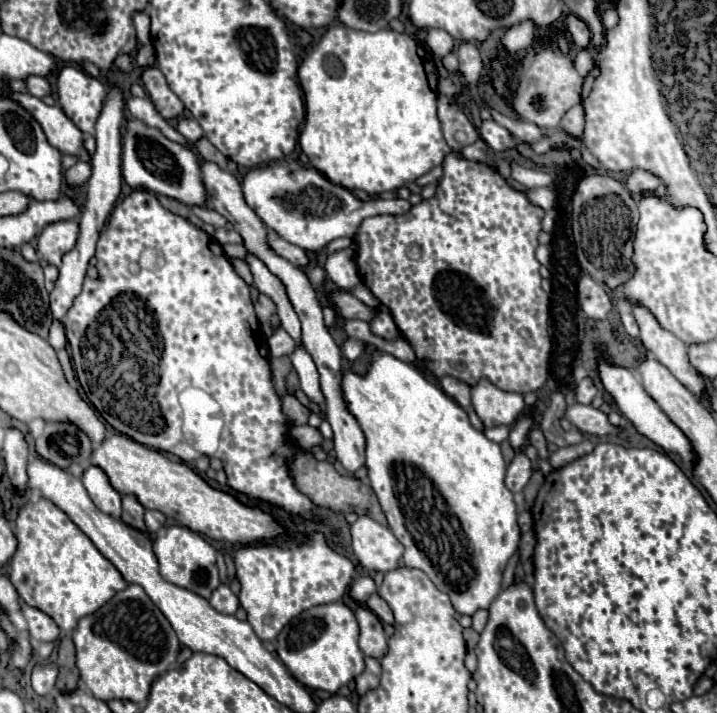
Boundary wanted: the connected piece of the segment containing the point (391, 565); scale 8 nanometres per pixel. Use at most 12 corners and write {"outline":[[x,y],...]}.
{"outline":[[368,515],[350,525],[362,567],[398,567],[404,549],[388,527]]}

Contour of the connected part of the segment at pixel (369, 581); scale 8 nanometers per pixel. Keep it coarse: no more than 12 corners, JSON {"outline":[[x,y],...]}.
{"outline":[[356,577],[350,595],[366,603],[376,591],[372,577]]}

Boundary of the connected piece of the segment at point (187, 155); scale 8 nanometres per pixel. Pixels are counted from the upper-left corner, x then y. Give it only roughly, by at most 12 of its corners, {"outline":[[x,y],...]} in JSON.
{"outline":[[126,119],[122,177],[188,207],[208,203],[196,153]]}

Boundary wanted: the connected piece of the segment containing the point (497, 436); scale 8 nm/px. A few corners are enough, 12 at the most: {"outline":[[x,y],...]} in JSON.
{"outline":[[504,425],[486,429],[484,435],[496,443],[508,439],[508,427]]}

